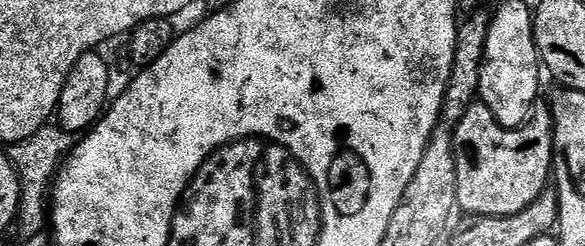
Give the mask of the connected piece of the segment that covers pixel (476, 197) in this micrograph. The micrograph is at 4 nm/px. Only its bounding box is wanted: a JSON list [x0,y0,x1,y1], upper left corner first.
[452,101,554,216]

